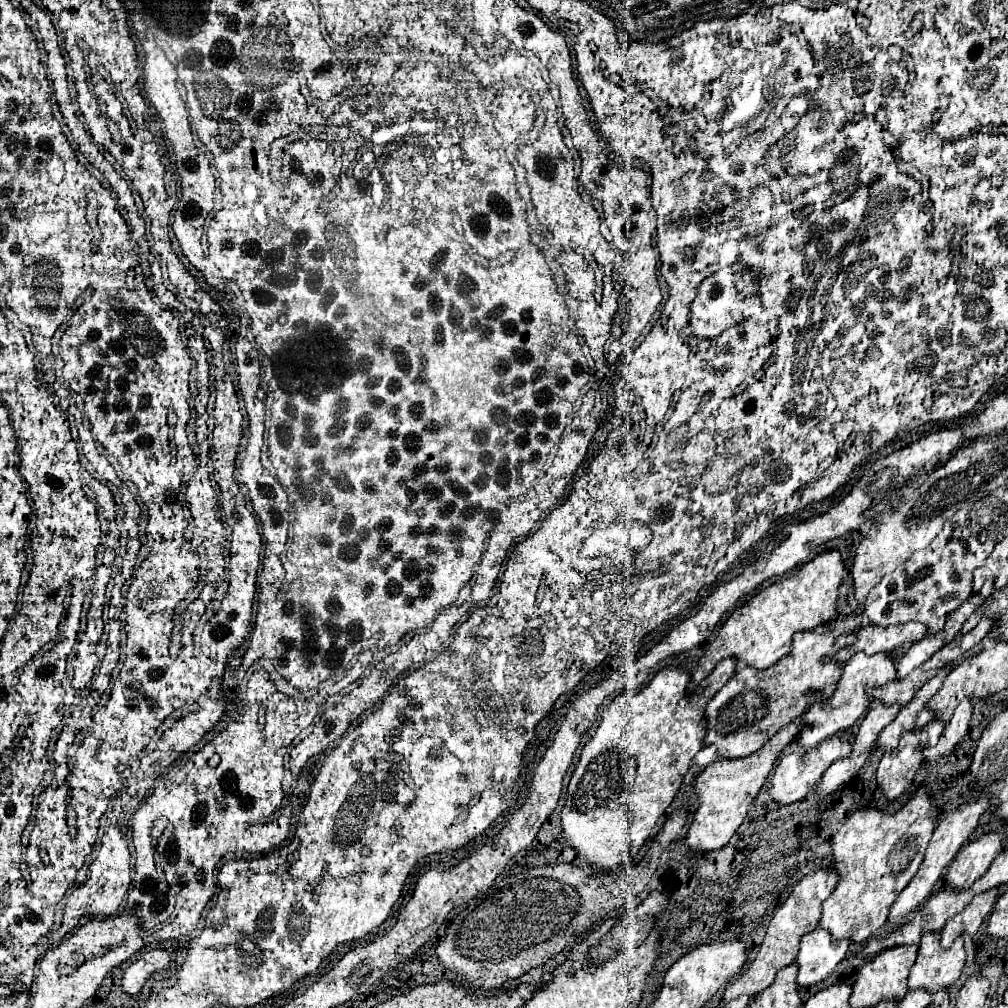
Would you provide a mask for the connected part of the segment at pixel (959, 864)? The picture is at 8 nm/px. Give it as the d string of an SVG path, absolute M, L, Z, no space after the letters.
M994 832L968 842L966 846L962 846L962 850L956 854L952 864L948 866L946 882L954 890L970 888L980 876L986 874L992 860L1000 852L1002 852L1002 842L1000 842L1000 836Z

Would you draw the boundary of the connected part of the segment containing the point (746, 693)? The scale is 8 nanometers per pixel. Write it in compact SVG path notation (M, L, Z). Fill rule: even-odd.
M814 630L798 632L794 636L792 652L780 658L772 668L766 668L764 672L756 672L756 668L748 666L740 668L708 702L706 744L716 742L718 756L724 758L744 758L760 750L760 746L764 746L782 726L800 718L814 702L822 702L834 694L842 664L826 656L834 656L844 646L846 634L832 636Z

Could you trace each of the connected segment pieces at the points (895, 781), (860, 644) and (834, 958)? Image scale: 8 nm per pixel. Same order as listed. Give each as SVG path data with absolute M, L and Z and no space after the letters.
M916 728L910 732L904 732L900 738L900 744L892 748L892 752L886 752L880 766L878 766L878 788L886 794L888 800L898 798L914 774L924 764L922 750L928 744L928 734L924 728Z
M908 622L898 626L866 626L856 634L854 648L866 654L876 654L878 650L894 650L906 642L918 642L926 638L928 626L920 622Z
M816 928L808 932L800 942L798 952L798 978L800 986L812 986L826 980L832 970L844 960L848 954L850 940L830 940L824 928Z

